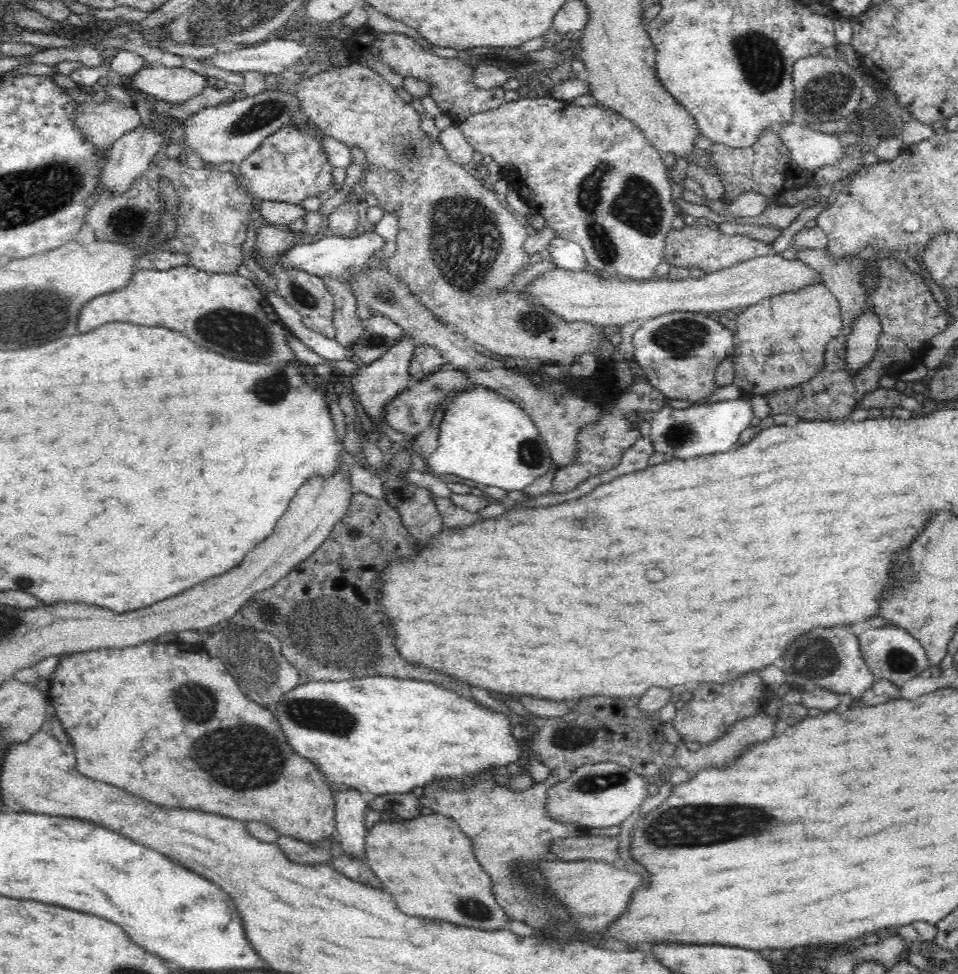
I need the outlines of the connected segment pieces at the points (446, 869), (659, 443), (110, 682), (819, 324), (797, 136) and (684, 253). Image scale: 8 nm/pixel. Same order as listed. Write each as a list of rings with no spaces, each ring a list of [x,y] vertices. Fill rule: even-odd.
[[[427,811],[414,819],[380,821],[367,832],[365,843],[365,863],[396,900],[400,912],[482,930],[498,930],[509,924],[509,916],[494,898],[492,878],[476,859],[471,840],[450,818]]]
[[[744,398],[710,403],[704,406],[693,405],[686,410],[663,407],[653,415],[645,428],[649,434],[655,452],[665,454],[665,460],[688,460],[696,456],[710,456],[716,452],[728,452],[737,447],[738,436],[750,426],[752,405]]]
[[[181,640],[166,643],[146,641],[138,646],[124,647],[121,649],[103,648],[93,651],[80,651],[69,653],[61,659],[53,678],[43,684],[45,698],[55,708],[55,716],[66,728],[68,736],[74,742],[76,758],[78,758],[78,770],[94,780],[104,780],[108,784],[114,784],[124,791],[142,797],[153,804],[180,809],[193,809],[201,812],[223,815],[224,817],[246,822],[262,822],[280,835],[294,837],[304,842],[322,842],[328,840],[334,834],[336,827],[334,791],[325,782],[322,773],[312,761],[296,755],[290,743],[285,739],[278,719],[266,706],[254,702],[246,696],[238,686],[235,678],[228,672],[224,663],[213,657],[202,645],[192,645]],[[150,760],[152,764],[126,764],[126,762],[140,762]],[[230,766],[234,766],[234,774],[230,774]]]
[[[816,282],[812,286],[806,286],[806,288],[800,288],[798,292],[786,292],[786,294],[778,294],[778,296],[770,296],[758,304],[754,304],[748,308],[745,308],[744,312],[737,316],[736,326],[738,328],[738,341],[734,346],[732,355],[734,355],[734,384],[738,385],[738,388],[742,392],[750,392],[757,395],[765,395],[768,391],[777,391],[778,389],[792,388],[793,386],[799,385],[800,383],[806,382],[811,379],[821,369],[821,366],[825,361],[825,350],[826,344],[830,343],[830,340],[834,340],[843,328],[843,320],[841,315],[841,309],[838,300],[831,294],[831,291],[825,286],[824,282]]]
[[[793,121],[784,124],[778,131],[782,142],[789,148],[795,166],[810,172],[836,164],[846,152],[837,135],[814,130],[812,125]]]
[[[706,221],[696,222],[692,227],[673,229],[666,236],[666,246],[662,260],[667,259],[671,268],[684,267],[685,269],[698,268],[704,273],[711,274],[720,269],[732,268],[745,260],[750,260],[769,254],[768,245],[754,237],[743,234],[722,234],[718,229],[712,230]]]

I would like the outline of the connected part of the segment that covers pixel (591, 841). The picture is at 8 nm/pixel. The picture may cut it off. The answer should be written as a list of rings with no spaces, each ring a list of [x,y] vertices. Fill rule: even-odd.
[[[586,834],[580,838],[556,840],[550,851],[558,855],[558,860],[579,861],[582,859],[602,860],[617,864],[620,858],[620,839],[618,836],[595,836]]]

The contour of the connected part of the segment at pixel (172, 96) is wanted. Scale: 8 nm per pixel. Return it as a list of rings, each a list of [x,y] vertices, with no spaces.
[[[147,65],[132,77],[129,91],[132,94],[154,96],[158,101],[184,103],[202,92],[207,78],[186,68],[166,68]]]

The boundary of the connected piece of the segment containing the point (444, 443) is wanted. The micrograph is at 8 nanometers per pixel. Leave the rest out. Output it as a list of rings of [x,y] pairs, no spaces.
[[[475,385],[460,392],[451,406],[445,411],[439,428],[437,449],[426,457],[428,474],[446,476],[453,474],[454,478],[469,480],[471,484],[483,489],[487,487],[500,488],[502,493],[511,490],[524,490],[540,476],[550,472],[553,464],[547,442],[541,437],[538,427],[526,412],[515,403],[506,401],[504,397],[482,385]]]

